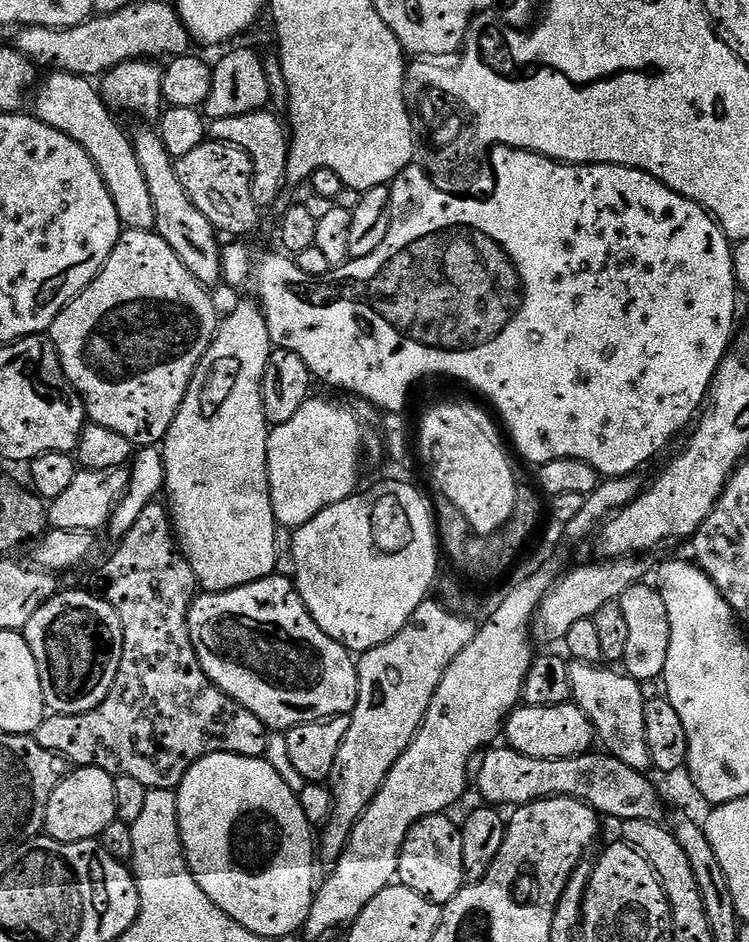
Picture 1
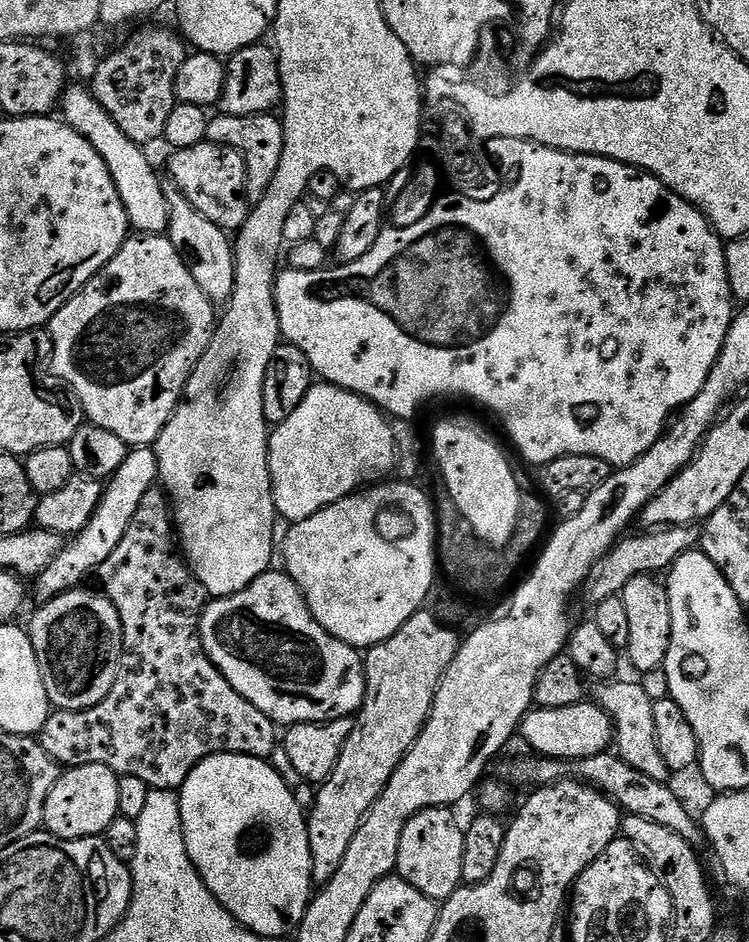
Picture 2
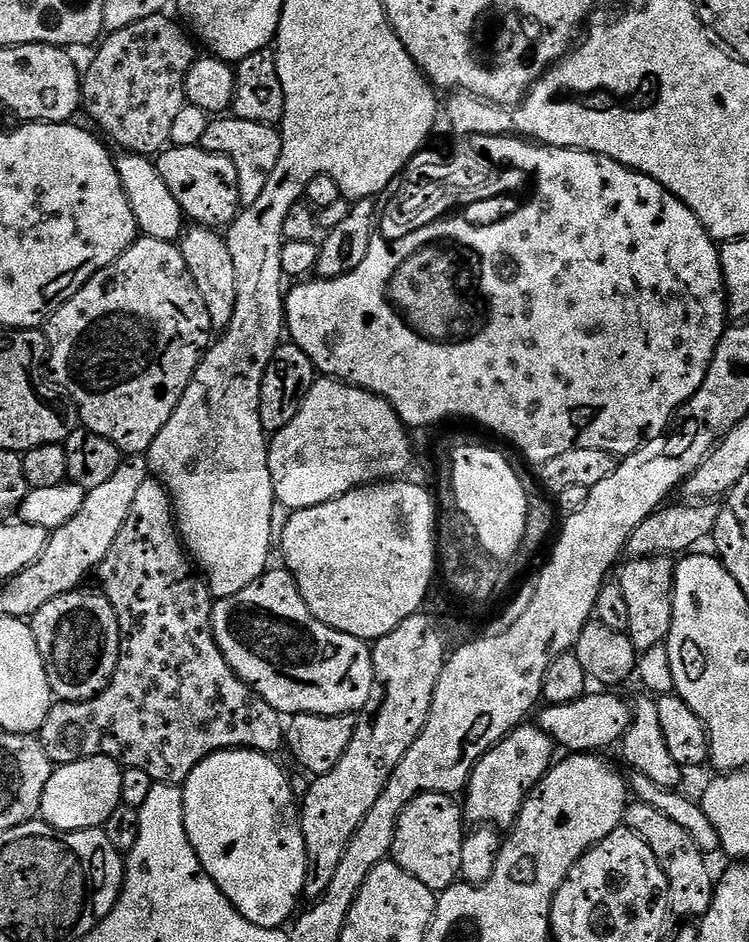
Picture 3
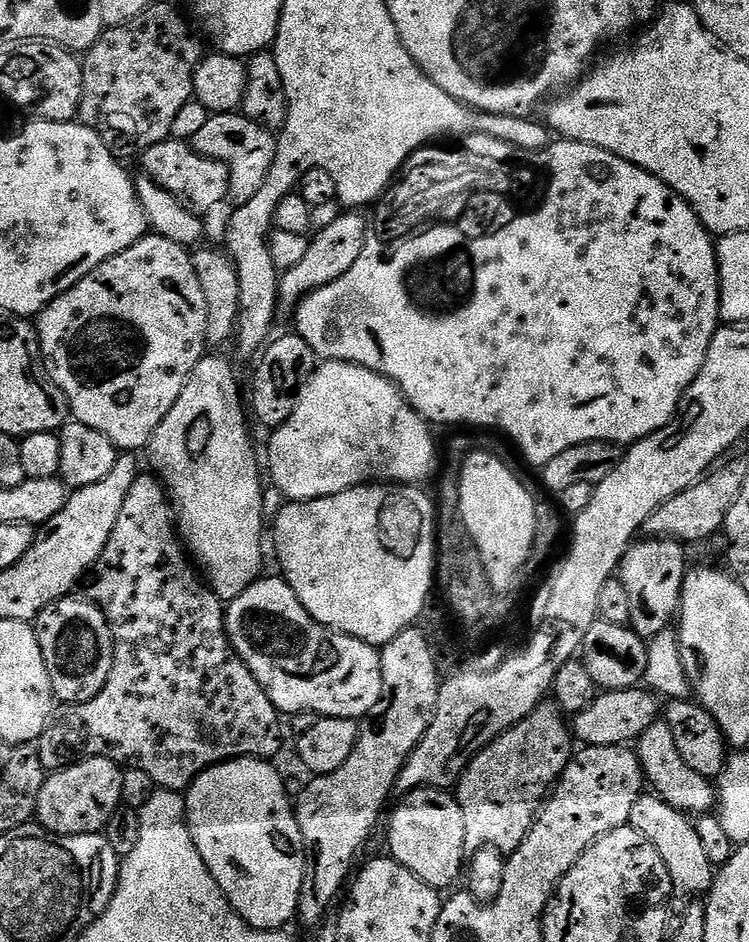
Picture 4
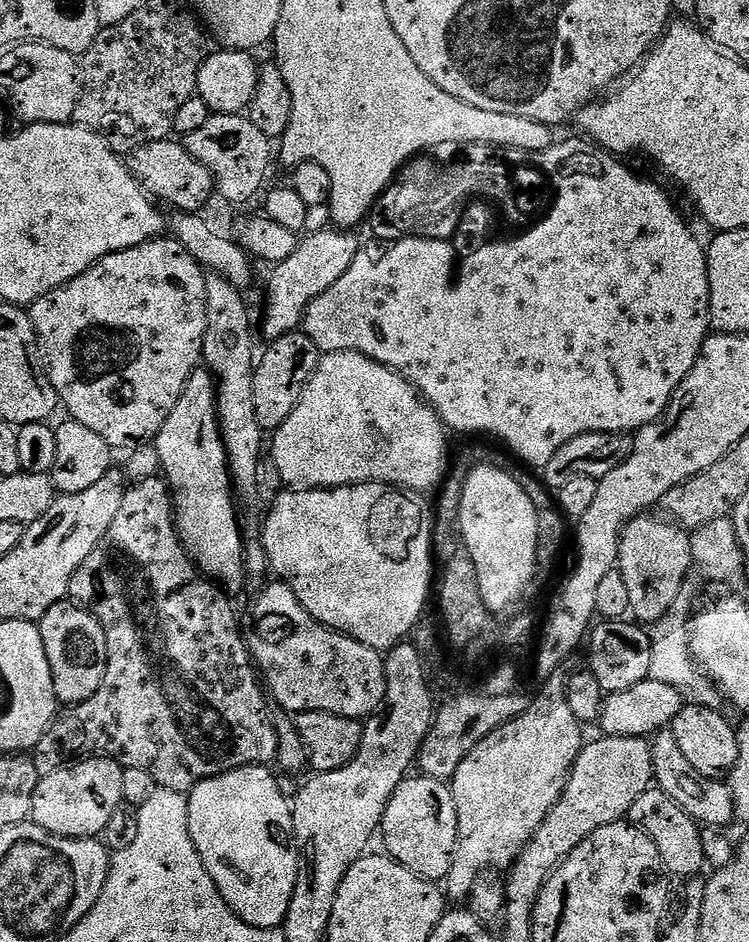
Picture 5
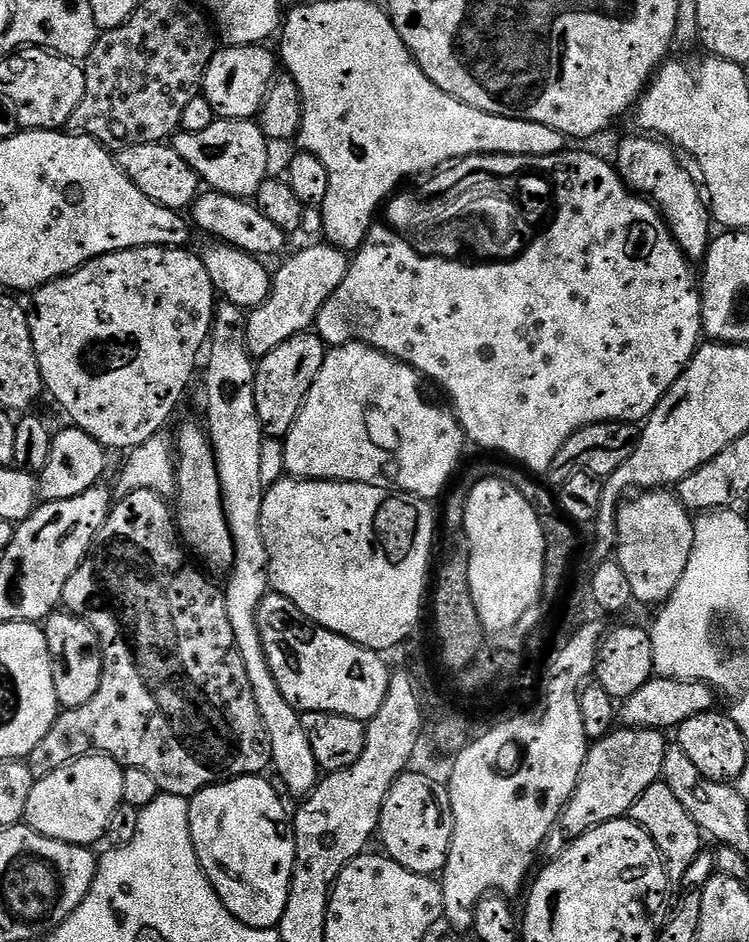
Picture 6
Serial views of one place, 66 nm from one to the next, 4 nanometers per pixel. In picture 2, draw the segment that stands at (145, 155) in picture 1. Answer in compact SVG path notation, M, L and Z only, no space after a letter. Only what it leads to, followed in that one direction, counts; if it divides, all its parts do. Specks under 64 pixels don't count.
M164 184L164 197L168 203L168 240L178 250L178 254L186 262L194 282L206 294L206 298L214 306L224 306L229 303L236 285L236 249L229 233L222 231L210 218L198 214L190 202L176 189L176 185Z

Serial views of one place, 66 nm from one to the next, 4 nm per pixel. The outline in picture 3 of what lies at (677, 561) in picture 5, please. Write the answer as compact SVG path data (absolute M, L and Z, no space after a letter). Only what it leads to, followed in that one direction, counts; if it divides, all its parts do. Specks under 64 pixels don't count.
M671 555L632 558L621 570L618 583L630 609L630 626L627 634L634 642L637 653L643 654L651 648L661 647L668 639L672 625L672 595L676 585L676 564Z

